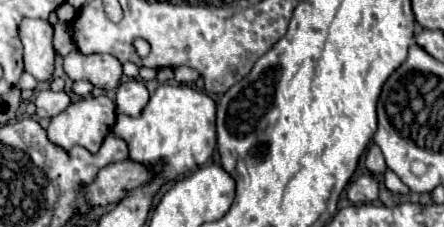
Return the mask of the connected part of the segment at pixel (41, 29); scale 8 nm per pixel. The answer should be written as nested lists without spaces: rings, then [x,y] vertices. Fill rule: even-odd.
[[[22,19],[20,39],[24,43],[24,67],[34,73],[38,81],[50,81],[54,73],[54,47],[52,25],[40,19]]]

